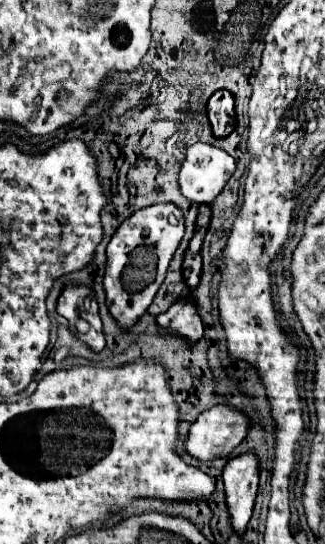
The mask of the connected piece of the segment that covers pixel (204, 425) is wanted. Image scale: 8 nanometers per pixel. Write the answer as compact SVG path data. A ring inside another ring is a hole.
M215 405L191 425L185 451L201 461L227 457L247 437L249 429L251 419L243 411L231 405Z

